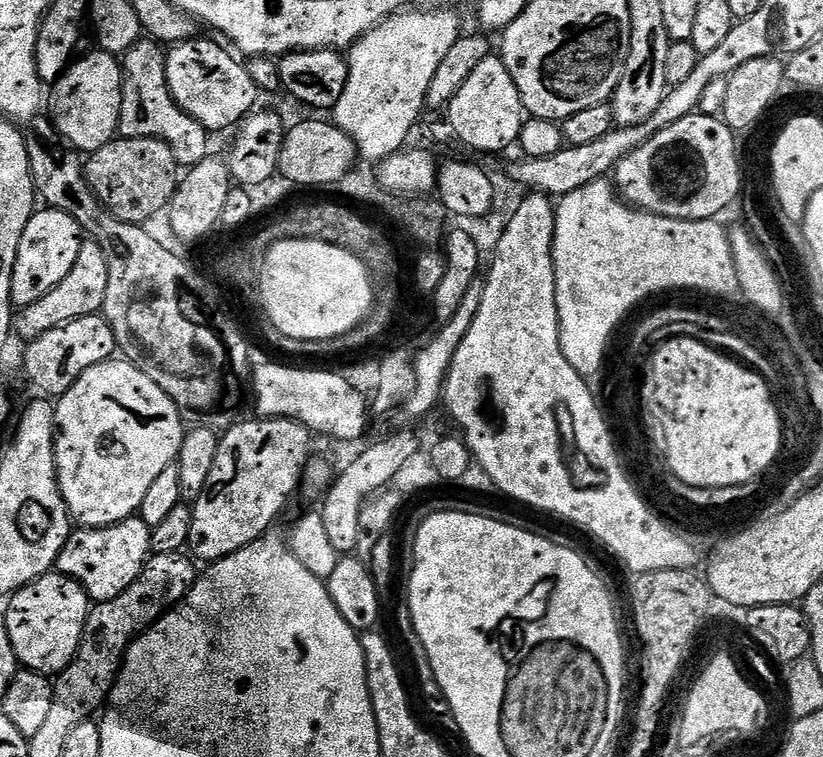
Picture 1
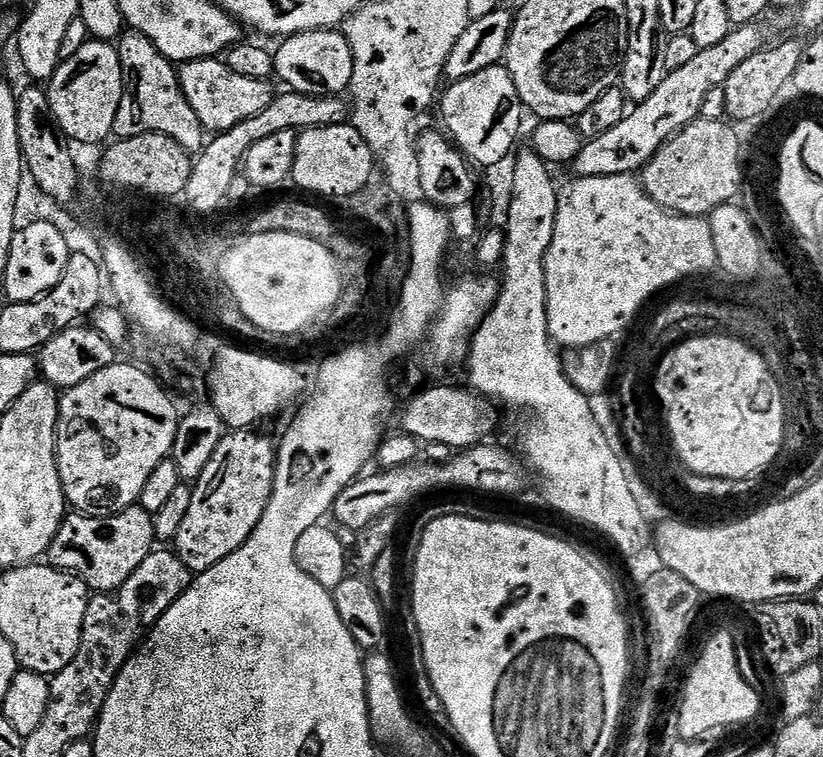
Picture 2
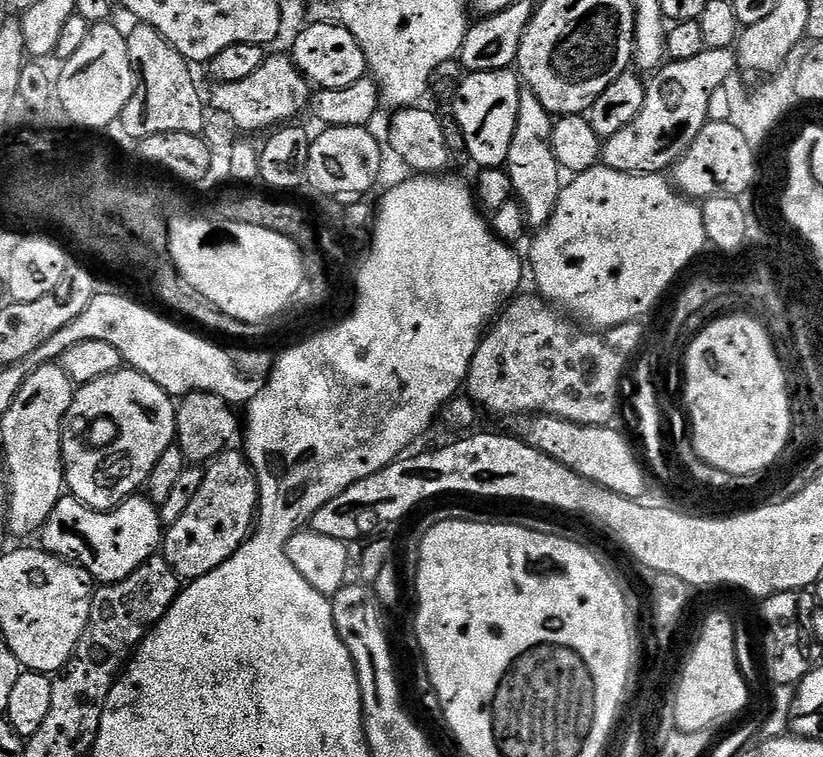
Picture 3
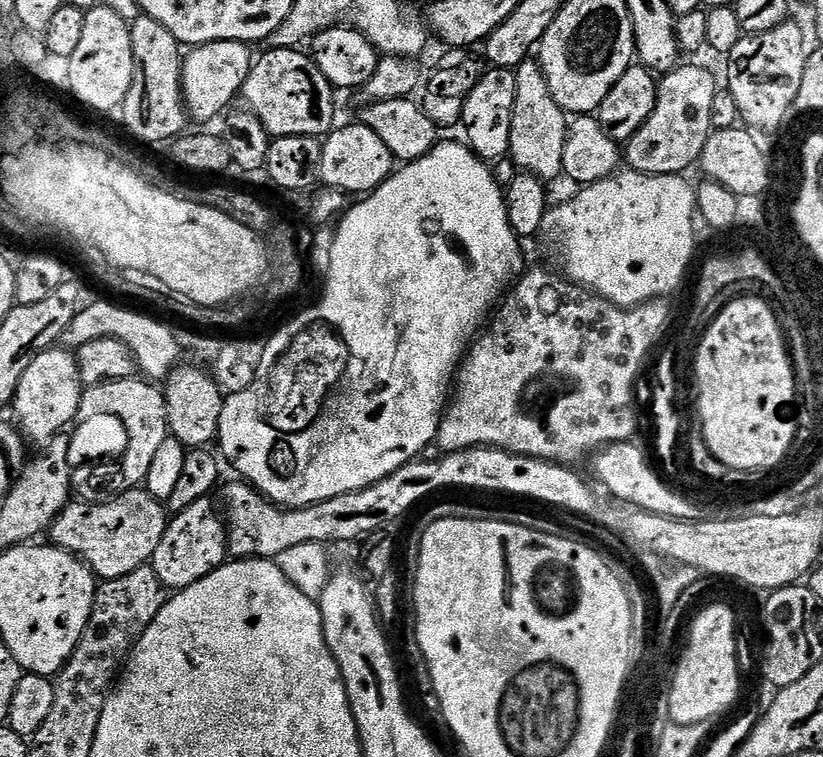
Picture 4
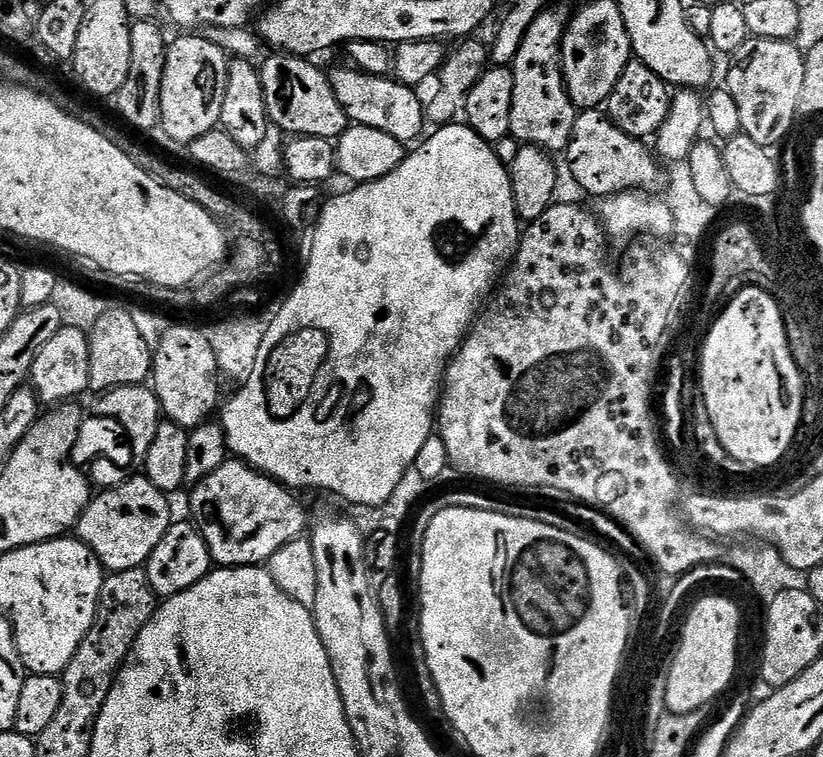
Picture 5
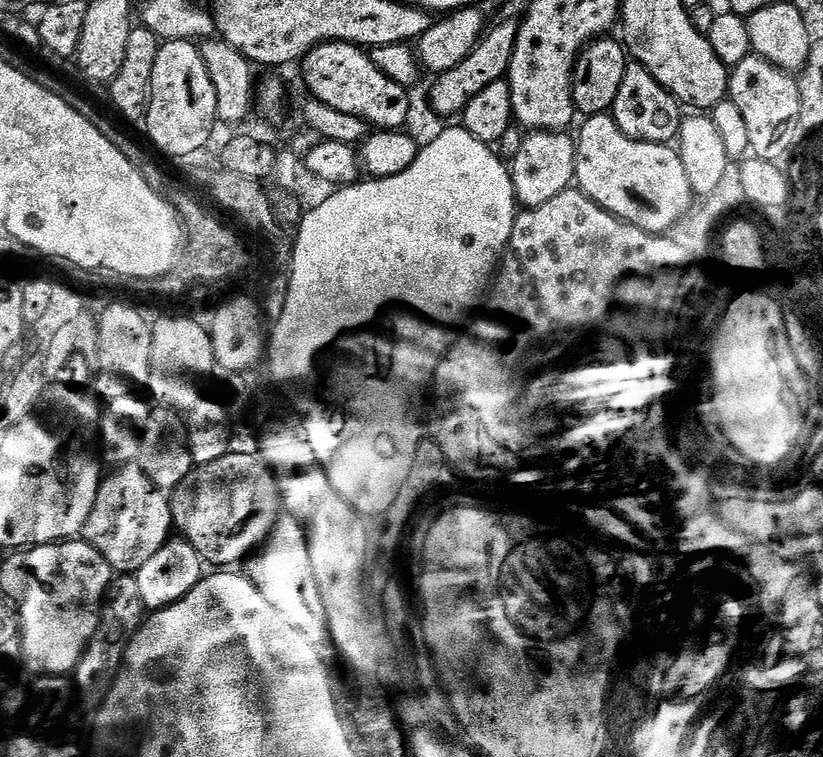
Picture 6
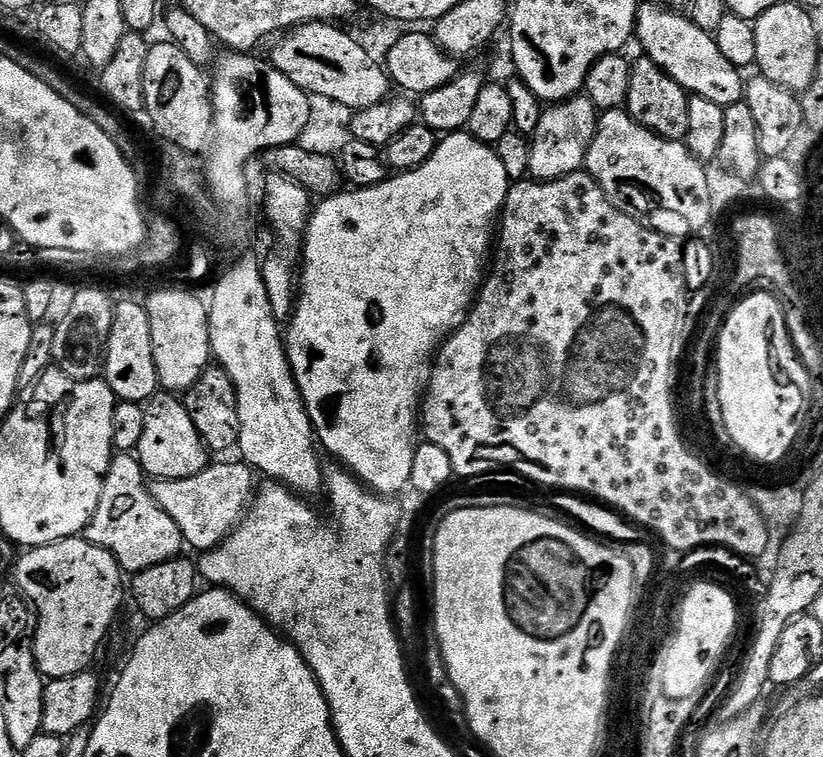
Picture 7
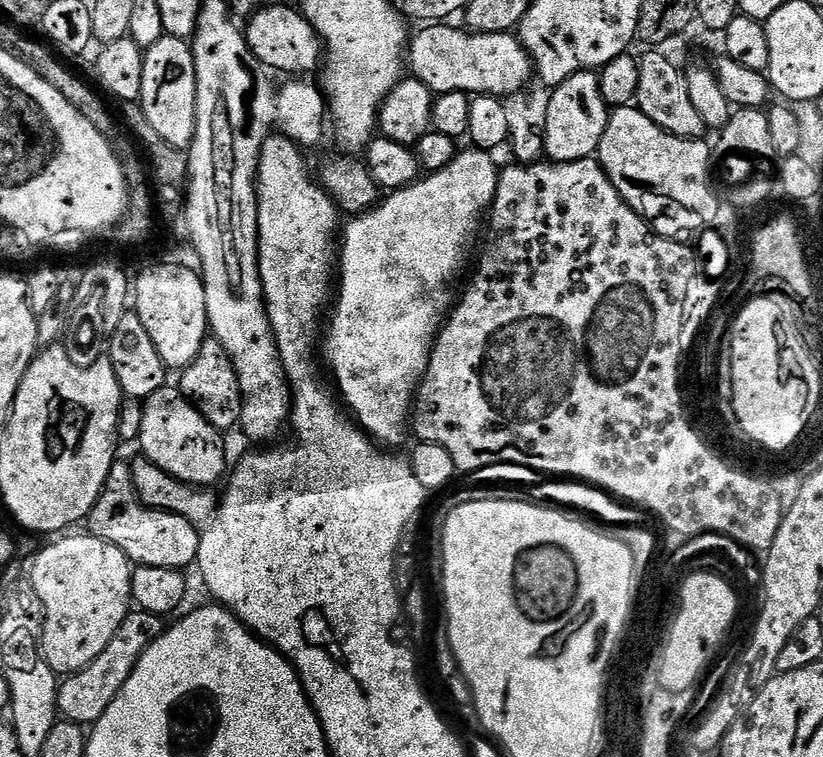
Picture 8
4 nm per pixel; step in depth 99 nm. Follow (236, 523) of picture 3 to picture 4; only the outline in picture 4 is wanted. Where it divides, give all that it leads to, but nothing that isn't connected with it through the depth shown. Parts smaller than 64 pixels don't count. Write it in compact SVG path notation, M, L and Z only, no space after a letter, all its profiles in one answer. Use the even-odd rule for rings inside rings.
M205 498L186 506L186 510L175 513L168 521L168 529L154 550L150 567L164 584L165 589L179 590L206 578L214 569L225 563L228 551L228 534L223 519L218 515L218 508L211 499Z

